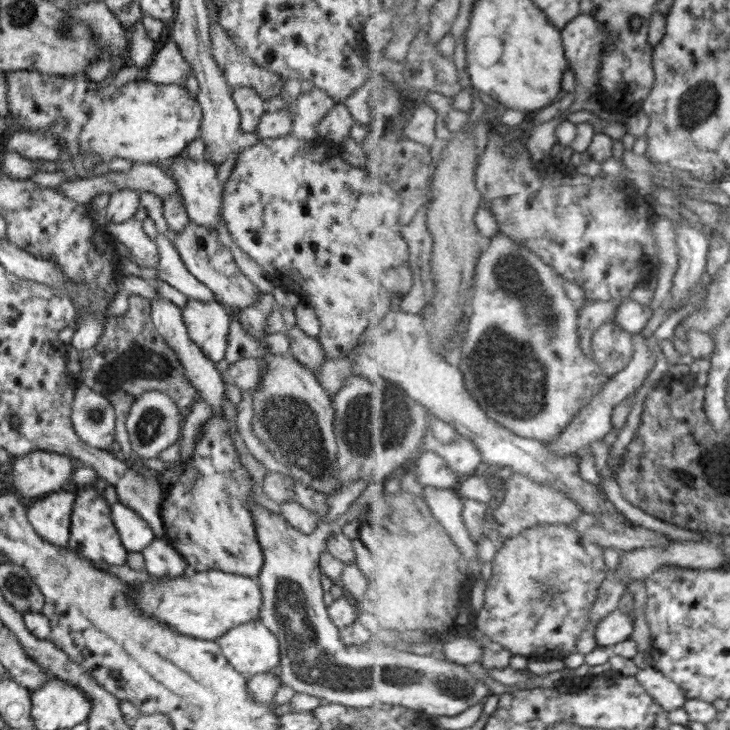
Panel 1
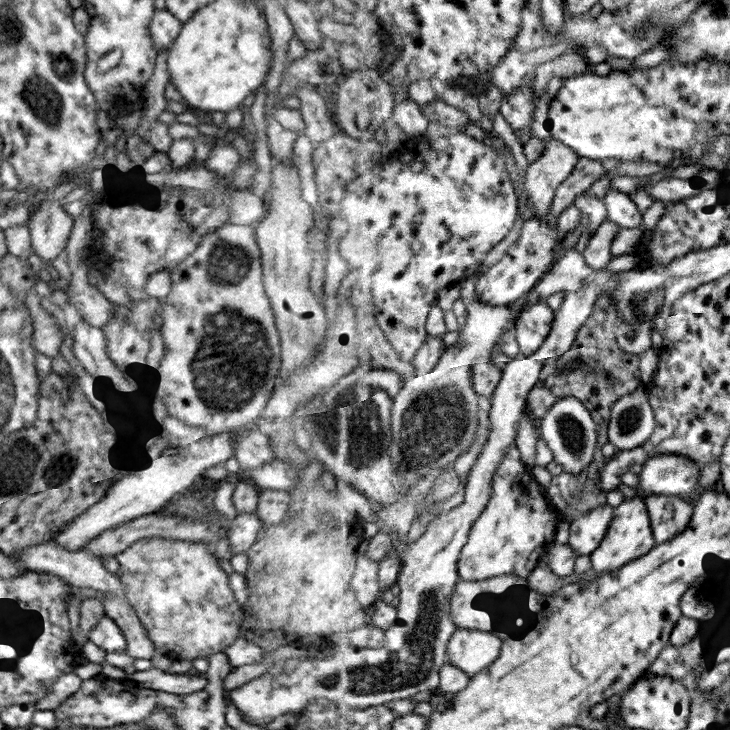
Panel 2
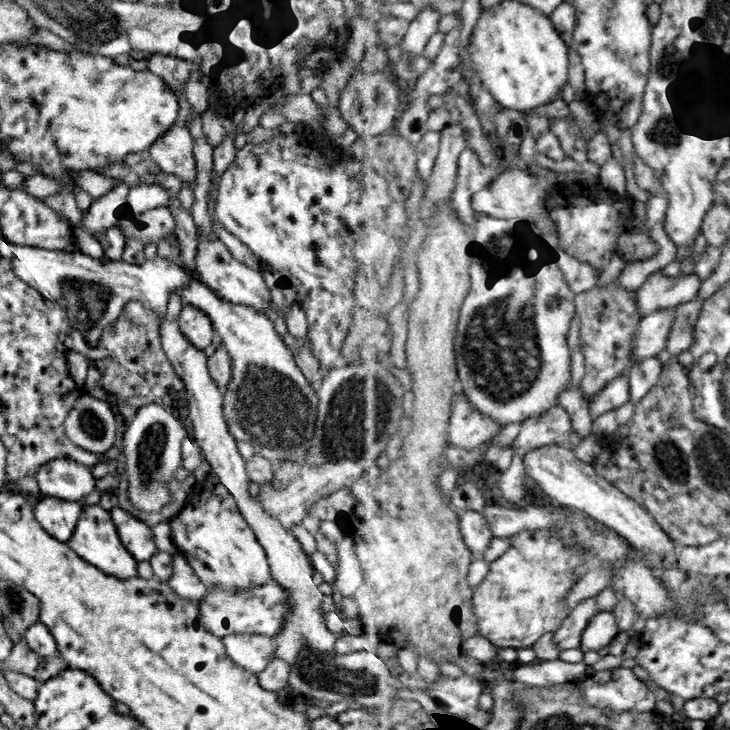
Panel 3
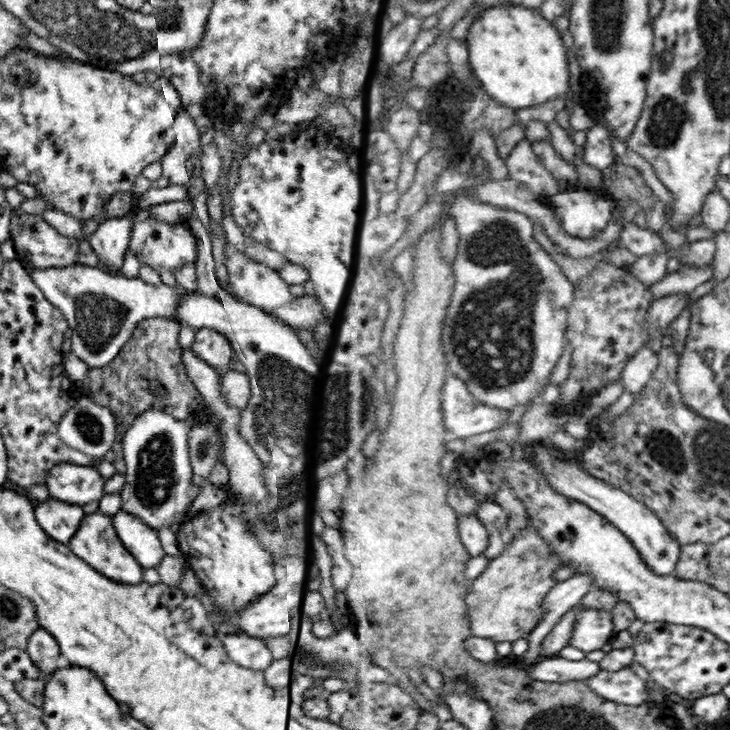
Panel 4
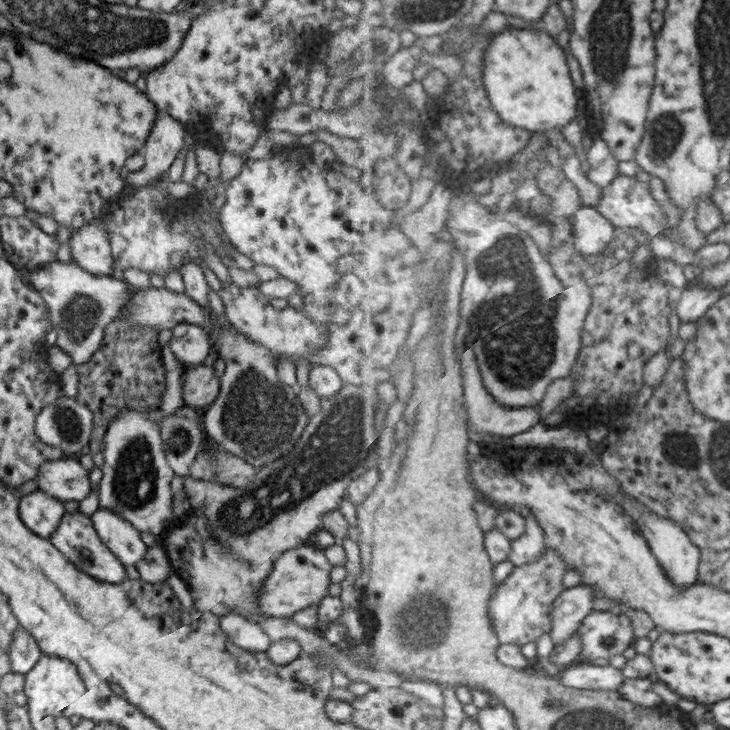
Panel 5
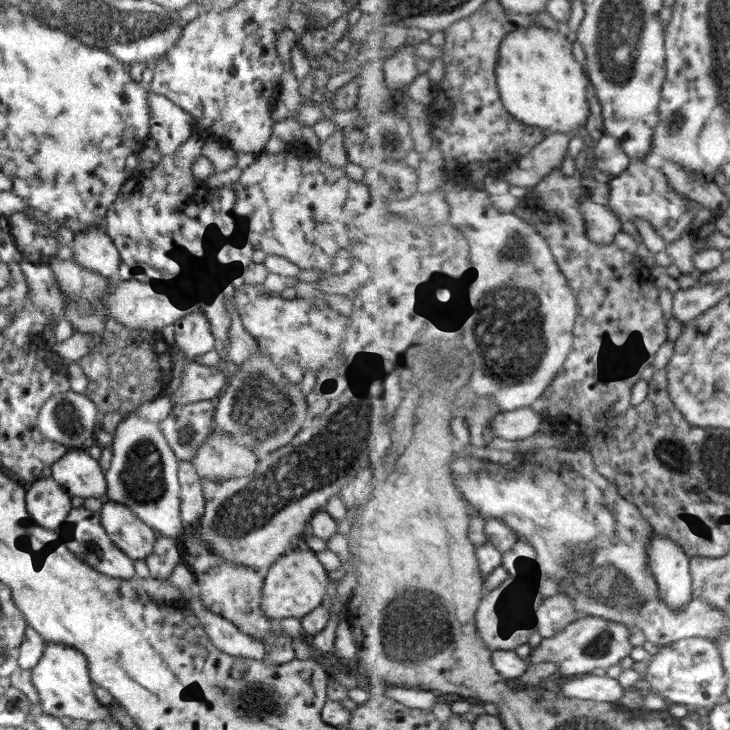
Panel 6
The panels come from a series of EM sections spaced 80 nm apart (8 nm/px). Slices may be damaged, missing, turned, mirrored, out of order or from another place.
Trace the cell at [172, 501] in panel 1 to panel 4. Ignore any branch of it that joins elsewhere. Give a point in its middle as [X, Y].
[235, 572]

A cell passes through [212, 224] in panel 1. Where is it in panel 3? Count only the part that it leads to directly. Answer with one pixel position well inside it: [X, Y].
[172, 153]

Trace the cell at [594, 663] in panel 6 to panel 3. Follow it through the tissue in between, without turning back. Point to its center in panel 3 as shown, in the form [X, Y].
[603, 630]

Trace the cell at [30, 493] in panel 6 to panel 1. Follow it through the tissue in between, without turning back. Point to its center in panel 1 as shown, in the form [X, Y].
[50, 516]

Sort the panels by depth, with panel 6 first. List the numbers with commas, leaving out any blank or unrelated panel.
6, 5, 4, 3, 2, 1

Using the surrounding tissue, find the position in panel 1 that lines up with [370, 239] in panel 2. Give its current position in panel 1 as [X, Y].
[369, 242]

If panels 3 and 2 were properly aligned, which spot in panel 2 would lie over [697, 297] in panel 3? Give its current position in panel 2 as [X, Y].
[35, 301]

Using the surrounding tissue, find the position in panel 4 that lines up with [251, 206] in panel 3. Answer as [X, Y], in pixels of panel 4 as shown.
[263, 204]

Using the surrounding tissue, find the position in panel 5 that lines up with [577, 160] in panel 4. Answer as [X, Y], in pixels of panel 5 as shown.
[580, 178]

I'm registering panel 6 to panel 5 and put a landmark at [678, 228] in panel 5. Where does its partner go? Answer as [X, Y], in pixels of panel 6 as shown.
[670, 235]

